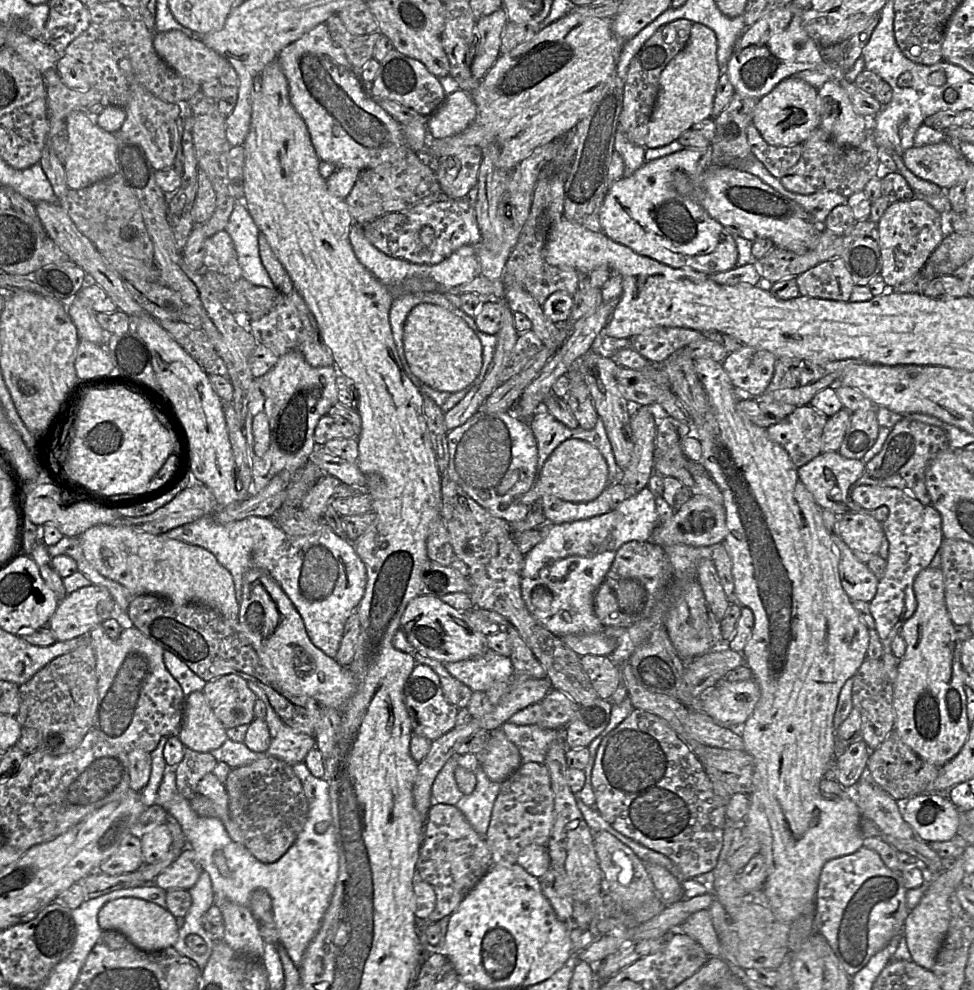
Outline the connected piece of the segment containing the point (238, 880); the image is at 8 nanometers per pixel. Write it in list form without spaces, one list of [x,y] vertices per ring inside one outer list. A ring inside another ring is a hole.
[[[304,762],[293,766],[295,775],[299,778],[308,801],[308,816],[305,825],[296,841],[286,853],[273,863],[263,863],[257,860],[244,845],[231,839],[222,822],[213,817],[199,817],[190,806],[190,800],[179,793],[165,805],[165,810],[172,815],[181,826],[188,845],[195,853],[202,867],[202,871],[209,874],[215,903],[218,900],[229,900],[243,906],[249,906],[251,893],[258,889],[265,889],[271,897],[273,916],[279,933],[279,939],[285,947],[289,957],[297,966],[300,965],[306,949],[319,930],[324,914],[330,904],[332,894],[338,878],[338,849],[335,838],[335,827],[330,809],[329,782],[324,778],[316,778],[311,774]],[[321,822],[327,824],[323,833],[315,830],[315,825]]]

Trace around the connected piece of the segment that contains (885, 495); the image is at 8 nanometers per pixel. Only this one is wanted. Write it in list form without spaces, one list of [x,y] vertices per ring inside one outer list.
[[[862,485],[857,487],[851,496],[857,504],[866,509],[886,506],[889,510],[887,518],[882,522],[884,536],[889,544],[887,566],[884,576],[879,579],[877,592],[869,602],[875,629],[883,641],[889,636],[893,637],[916,610],[914,580],[920,571],[930,566],[941,547],[944,539],[942,519],[932,505],[924,505],[909,492],[899,488]]]

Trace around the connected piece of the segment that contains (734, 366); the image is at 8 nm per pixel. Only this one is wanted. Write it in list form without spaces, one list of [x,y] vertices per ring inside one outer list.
[[[743,346],[742,349],[729,353],[722,365],[735,388],[759,396],[770,384],[777,360],[767,350]]]

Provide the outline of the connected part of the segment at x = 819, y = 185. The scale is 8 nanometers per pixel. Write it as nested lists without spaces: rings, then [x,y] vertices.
[[[872,126],[868,128],[864,140],[858,146],[838,144],[821,127],[818,127],[802,144],[803,152],[799,161],[780,179],[782,184],[792,192],[808,195],[828,189],[848,198],[864,190],[868,181],[880,172],[879,147],[876,144]]]

